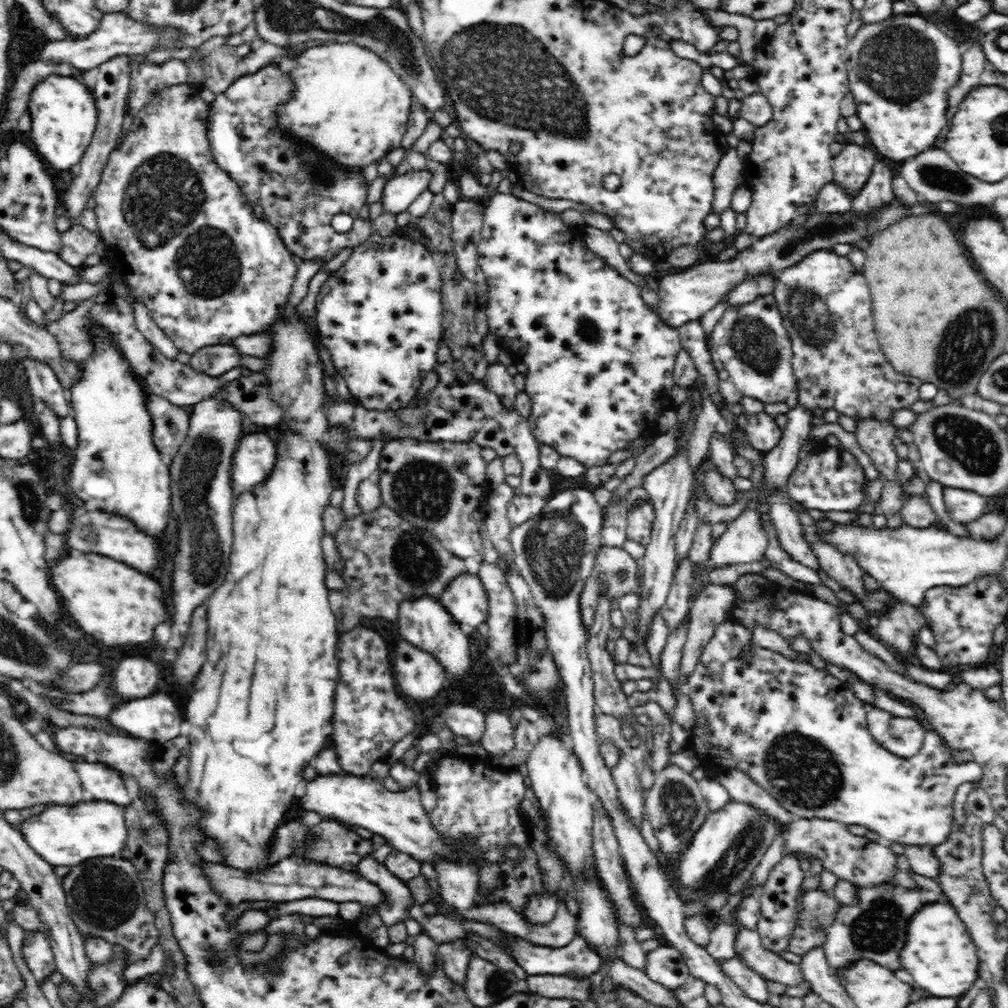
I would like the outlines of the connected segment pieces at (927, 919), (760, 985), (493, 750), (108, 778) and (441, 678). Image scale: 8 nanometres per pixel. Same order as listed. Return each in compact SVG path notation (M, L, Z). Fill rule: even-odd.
M928 904L916 920L912 920L912 928L908 928L908 940L904 952L900 952L902 968L912 974L914 982L928 990L932 997L960 997L971 990L974 980L978 978L978 956L976 946L970 940L962 920L956 910L948 904Z
M736 957L728 958L717 962L717 966L720 966L721 974L724 974L725 978L732 979L732 982L736 983L746 996L764 1004L768 1002L765 978L744 962Z
M497 711L485 712L485 729L479 738L487 754L500 756L514 748L514 728Z
M76 761L74 765L89 799L120 804L125 808L131 803L132 793L111 768L91 761Z
M404 644L396 646L394 672L401 696L414 702L426 702L444 688L445 675L432 655L418 647Z

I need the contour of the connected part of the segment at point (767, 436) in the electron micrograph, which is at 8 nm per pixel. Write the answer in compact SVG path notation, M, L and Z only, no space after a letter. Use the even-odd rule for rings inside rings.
M762 412L748 418L745 434L749 444L762 454L770 453L780 443L783 431L780 430L775 418Z

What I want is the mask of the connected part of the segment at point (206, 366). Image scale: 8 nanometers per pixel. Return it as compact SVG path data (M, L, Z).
M231 344L206 346L191 354L189 365L198 373L220 377L224 372L239 367L240 354Z

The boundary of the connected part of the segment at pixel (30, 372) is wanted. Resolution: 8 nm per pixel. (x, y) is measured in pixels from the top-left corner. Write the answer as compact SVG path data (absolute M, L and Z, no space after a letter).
M24 358L21 362L27 372L25 384L31 396L46 403L58 419L66 419L71 414L69 392L63 388L53 368L31 358Z

